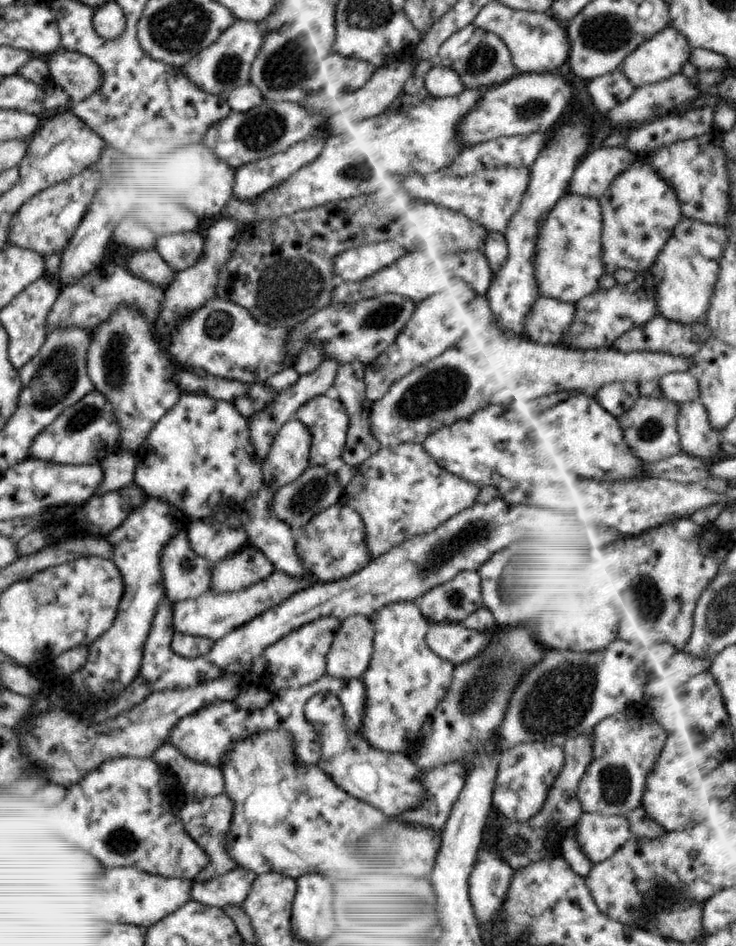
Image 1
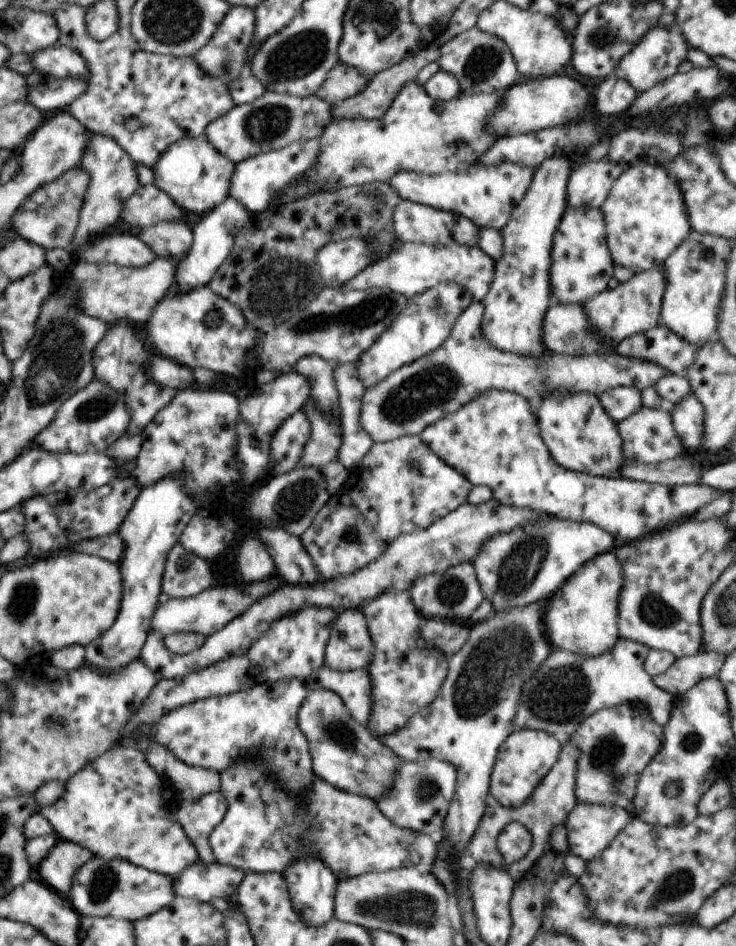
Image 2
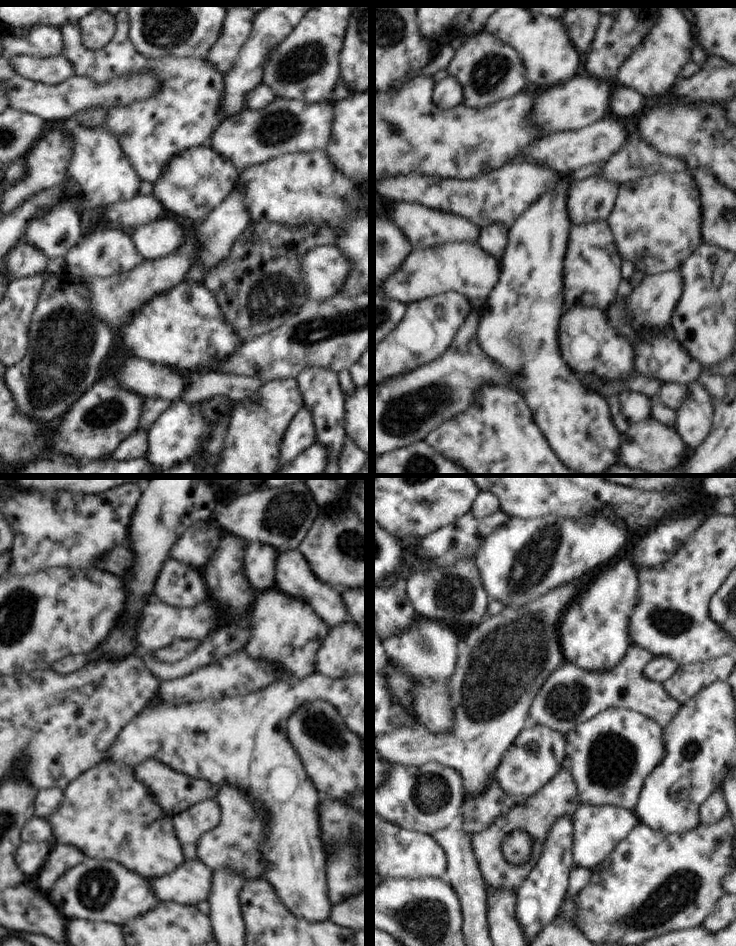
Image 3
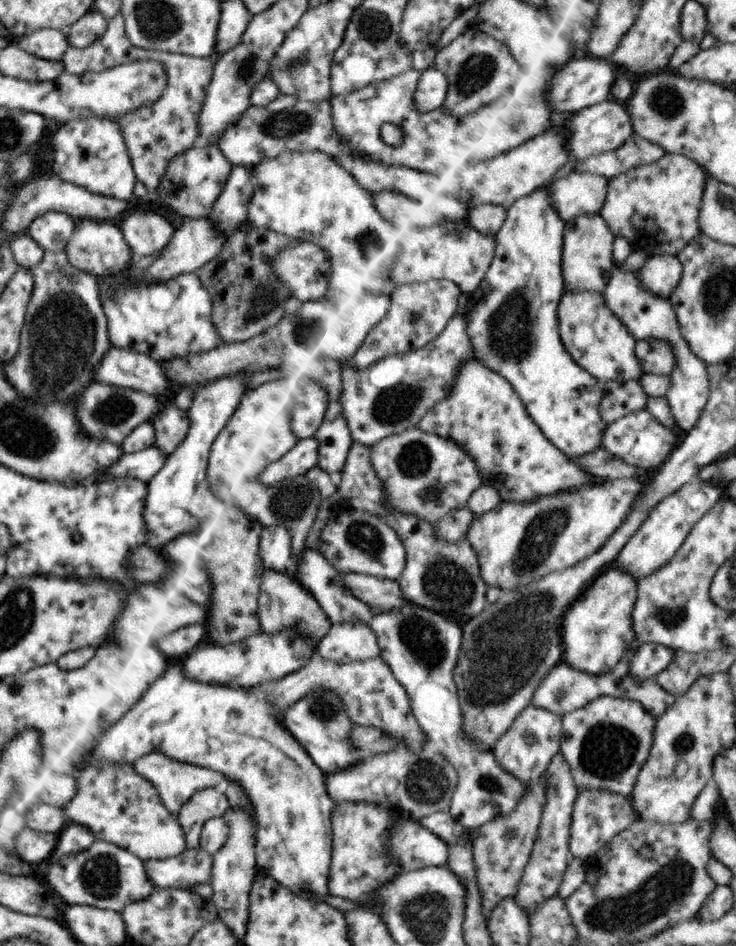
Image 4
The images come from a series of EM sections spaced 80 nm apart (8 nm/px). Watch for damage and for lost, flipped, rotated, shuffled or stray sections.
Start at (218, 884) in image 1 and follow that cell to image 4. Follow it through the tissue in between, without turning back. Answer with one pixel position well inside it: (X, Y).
(191, 869)

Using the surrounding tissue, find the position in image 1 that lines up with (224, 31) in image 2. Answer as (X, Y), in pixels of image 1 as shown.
(227, 36)

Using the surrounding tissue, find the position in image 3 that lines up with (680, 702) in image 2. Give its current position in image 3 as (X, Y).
(686, 706)

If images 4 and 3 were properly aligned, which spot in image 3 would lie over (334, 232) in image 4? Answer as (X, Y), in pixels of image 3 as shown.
(337, 234)

